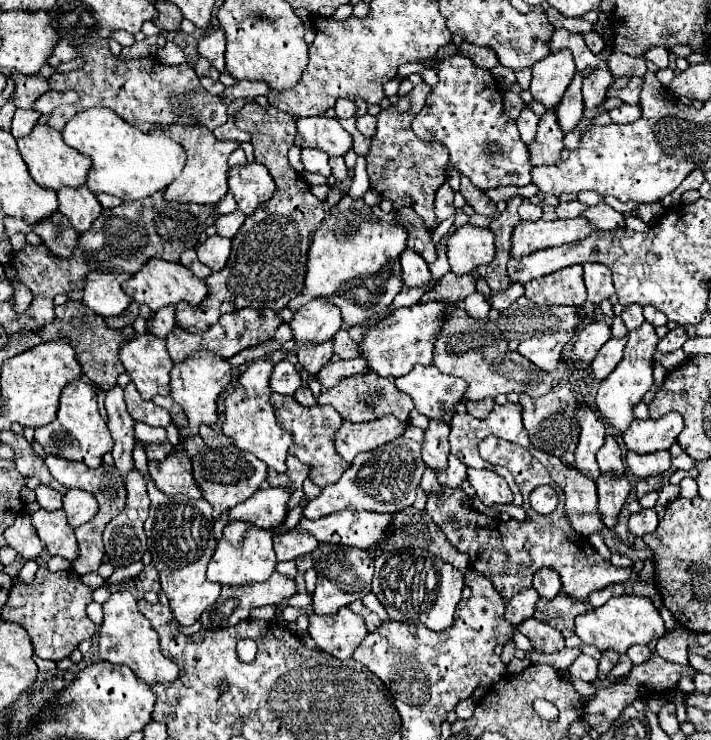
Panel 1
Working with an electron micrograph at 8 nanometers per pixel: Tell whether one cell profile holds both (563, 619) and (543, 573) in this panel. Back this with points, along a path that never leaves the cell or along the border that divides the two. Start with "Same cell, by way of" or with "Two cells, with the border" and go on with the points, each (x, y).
Two cells, with the border (539, 597), (547, 598), (548, 600), (553, 600), (556, 596), (558, 596), (558, 594), (561, 591), (563, 591)

